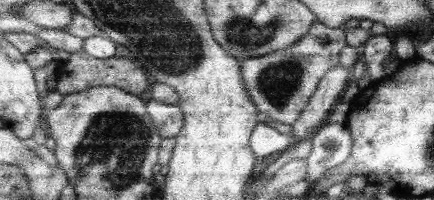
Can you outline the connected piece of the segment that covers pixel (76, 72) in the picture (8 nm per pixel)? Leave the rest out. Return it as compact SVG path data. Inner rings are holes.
M80 50L76 54L70 56L68 62L64 62L58 72L56 72L56 90L62 94L62 96L68 96L68 94L74 94L74 92L84 92L84 90L90 90L90 88L96 88L96 86L118 86L118 88L124 88L128 90L130 94L136 94L136 96L142 96L146 90L152 88L154 80L148 80L146 76L148 72L144 68L138 68L136 62L128 60L128 58L110 58L110 60L100 60L100 58L94 58L90 56L88 52Z

